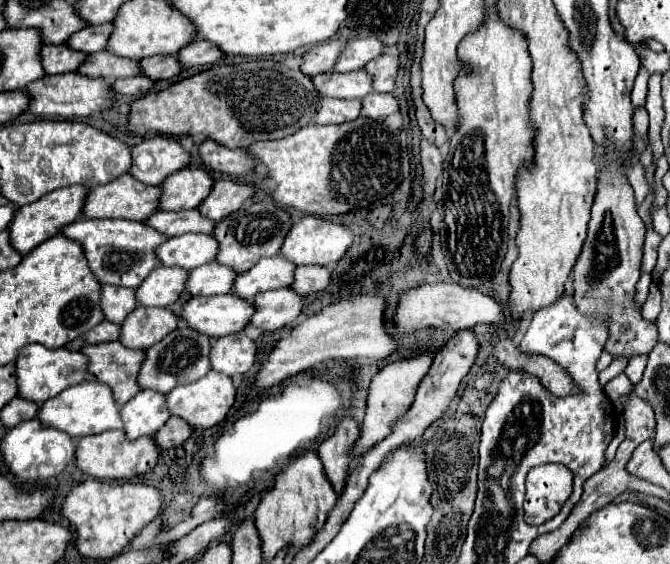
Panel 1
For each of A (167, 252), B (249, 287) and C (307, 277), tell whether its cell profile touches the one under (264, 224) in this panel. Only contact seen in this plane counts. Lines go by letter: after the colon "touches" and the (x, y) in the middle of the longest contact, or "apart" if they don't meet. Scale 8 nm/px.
A: touches (218, 245)
B: touches (257, 262)
C: apart

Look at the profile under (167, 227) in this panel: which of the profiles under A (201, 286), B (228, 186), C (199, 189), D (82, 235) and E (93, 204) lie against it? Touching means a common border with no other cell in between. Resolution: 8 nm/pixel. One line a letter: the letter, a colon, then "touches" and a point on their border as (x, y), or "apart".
A: apart
B: touches (206, 216)
C: touches (178, 210)
D: touches (156, 229)
E: touches (151, 215)

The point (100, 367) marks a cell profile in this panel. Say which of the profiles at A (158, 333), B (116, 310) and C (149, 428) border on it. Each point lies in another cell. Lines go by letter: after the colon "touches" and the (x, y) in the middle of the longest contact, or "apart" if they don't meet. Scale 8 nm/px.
A: touches (130, 347)
B: apart
C: touches (131, 398)

